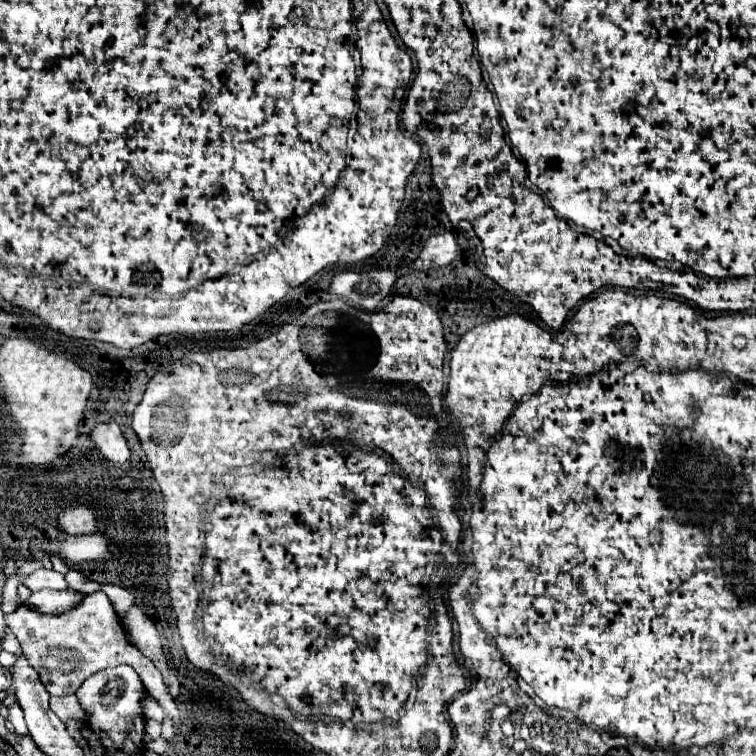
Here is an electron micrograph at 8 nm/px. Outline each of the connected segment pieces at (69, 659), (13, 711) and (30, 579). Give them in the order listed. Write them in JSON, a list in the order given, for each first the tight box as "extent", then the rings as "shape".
[{"extent":[5,591,181,735],"shape":[[[103,591],[87,595],[79,607],[61,615],[43,615],[27,605],[21,605],[13,613],[5,615],[5,623],[17,635],[23,653],[29,657],[31,667],[39,673],[41,683],[51,695],[73,695],[89,675],[107,667],[115,667],[119,663],[127,663],[139,673],[147,693],[159,701],[167,715],[173,717],[175,733],[181,735],[181,717],[173,697],[167,691],[167,685],[163,683],[161,673],[151,663],[151,659],[147,659],[139,649],[131,645],[109,597]]]},{"extent":[9,703,27,735],"shape":[[[13,703],[9,707],[9,721],[11,721],[19,735],[27,735],[27,725],[25,725],[25,719],[23,719],[23,709],[17,703]]]},{"extent":[23,569,67,591],"shape":[[[37,569],[35,573],[27,575],[23,585],[27,585],[31,591],[41,591],[41,589],[67,589],[67,579],[65,575],[53,571],[53,569]]]}]

